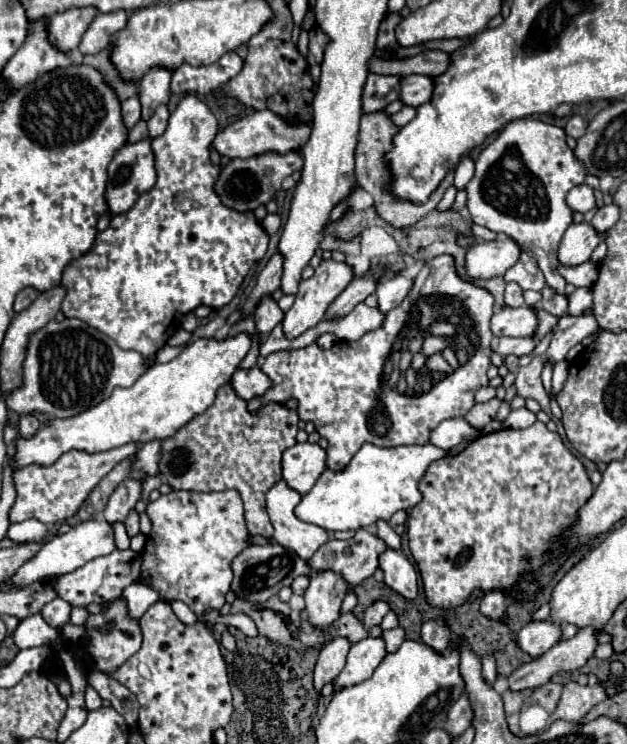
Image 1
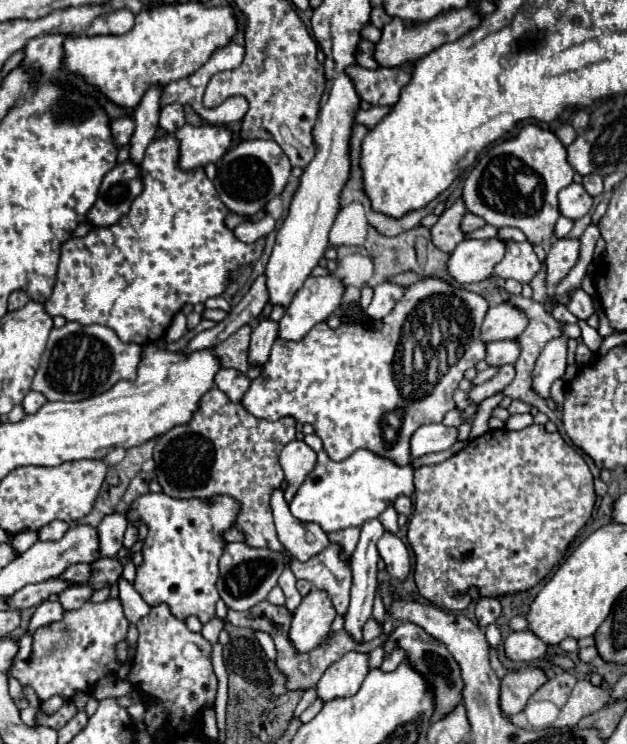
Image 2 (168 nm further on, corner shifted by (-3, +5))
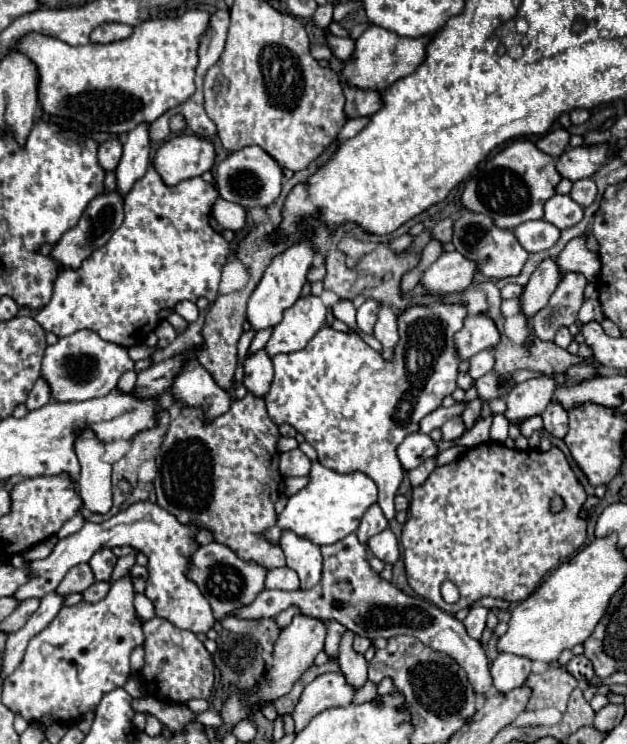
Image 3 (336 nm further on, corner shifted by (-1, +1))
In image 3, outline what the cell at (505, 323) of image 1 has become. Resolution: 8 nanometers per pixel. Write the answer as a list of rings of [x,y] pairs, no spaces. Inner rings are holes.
[[[486,314],[468,316],[464,328],[454,338],[458,356],[462,360],[468,360],[482,350],[494,348],[498,342],[500,342],[500,332],[494,326],[494,320],[486,318]]]

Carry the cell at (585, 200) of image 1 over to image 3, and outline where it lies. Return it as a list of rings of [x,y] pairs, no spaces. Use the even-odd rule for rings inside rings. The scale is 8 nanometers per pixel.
[[[554,194],[544,204],[544,220],[552,222],[560,230],[576,226],[582,220],[582,216],[584,216],[584,208],[566,194]]]

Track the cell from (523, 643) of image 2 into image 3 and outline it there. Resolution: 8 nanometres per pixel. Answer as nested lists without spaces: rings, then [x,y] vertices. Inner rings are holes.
[[[498,654],[490,666],[494,688],[498,692],[508,692],[522,686],[530,674],[530,666],[530,658],[518,658],[516,654]]]

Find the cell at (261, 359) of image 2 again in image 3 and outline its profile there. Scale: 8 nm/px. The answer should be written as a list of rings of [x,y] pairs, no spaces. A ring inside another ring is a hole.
[[[258,350],[258,354],[248,354],[244,360],[244,386],[256,394],[256,396],[264,396],[270,388],[274,376],[274,368],[272,368],[272,360],[266,354],[266,350]]]

